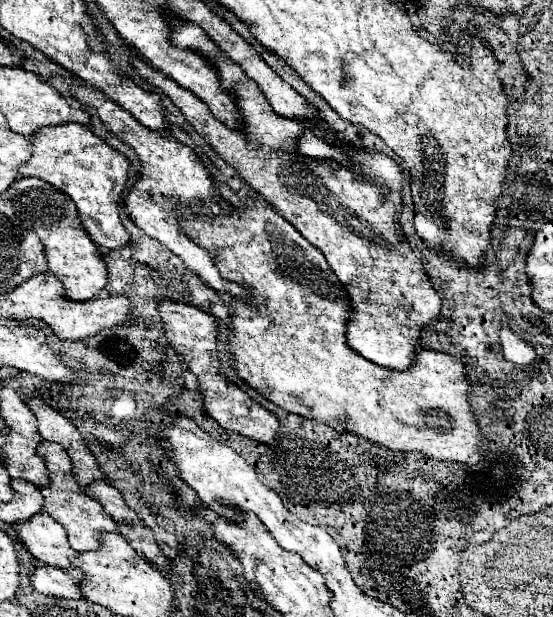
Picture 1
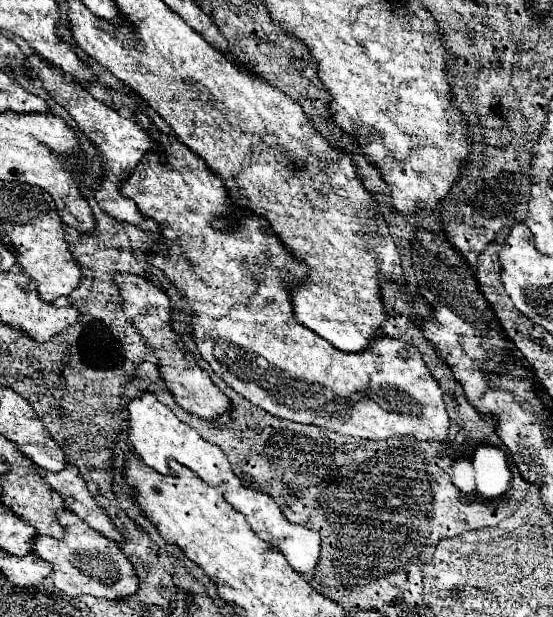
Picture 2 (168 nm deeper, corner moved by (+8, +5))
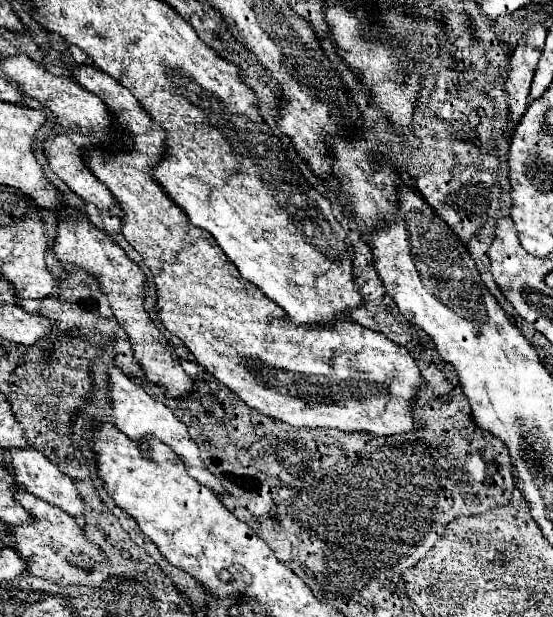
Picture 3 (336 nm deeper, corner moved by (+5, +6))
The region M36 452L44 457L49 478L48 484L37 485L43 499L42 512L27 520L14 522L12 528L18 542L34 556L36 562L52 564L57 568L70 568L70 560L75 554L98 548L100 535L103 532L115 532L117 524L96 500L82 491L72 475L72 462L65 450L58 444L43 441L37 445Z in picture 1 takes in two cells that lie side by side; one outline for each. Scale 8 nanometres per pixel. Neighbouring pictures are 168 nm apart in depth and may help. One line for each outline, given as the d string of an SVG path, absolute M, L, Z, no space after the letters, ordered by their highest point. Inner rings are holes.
M43 441L37 445L36 452L39 456L44 457L49 478L48 484L37 485L41 499L43 499L42 512L51 516L52 519L56 520L56 523L61 524L61 527L65 529L72 551L82 553L98 548L100 535L103 532L115 532L116 522L112 521L112 518L106 514L96 500L82 491L80 484L72 475L72 462L65 450L58 444Z
M41 512L27 520L12 524L16 538L35 561L52 564L57 568L70 568L70 560L76 551L68 543L67 532L51 516Z

